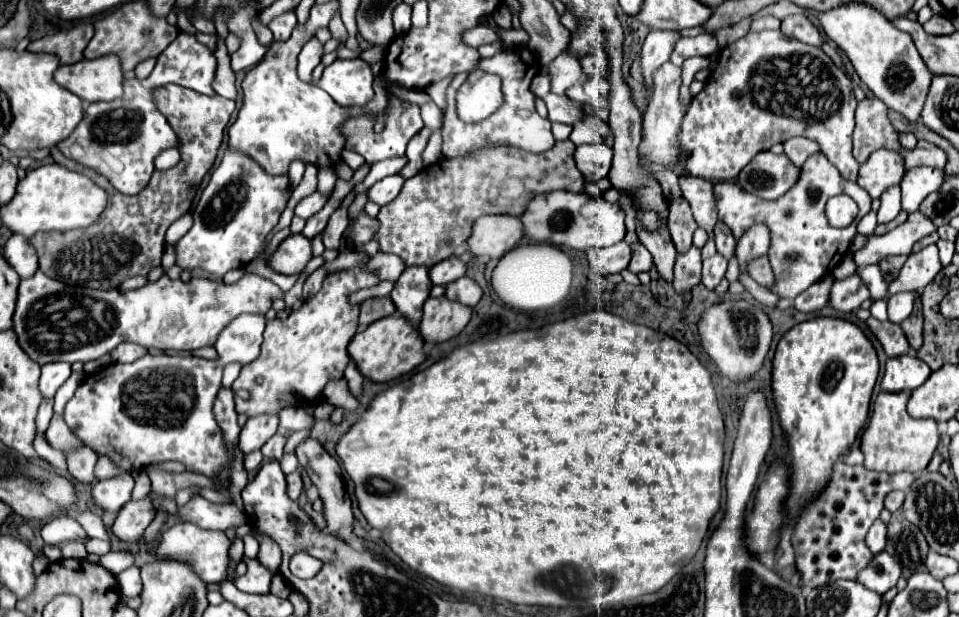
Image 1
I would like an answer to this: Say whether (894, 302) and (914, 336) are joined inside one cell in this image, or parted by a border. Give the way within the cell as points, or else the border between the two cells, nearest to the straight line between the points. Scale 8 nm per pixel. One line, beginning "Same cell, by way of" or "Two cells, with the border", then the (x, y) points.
Two cells, with the border (900, 324), (902, 323), (902, 321), (904, 321), (904, 319), (907, 319), (909, 316), (911, 316), (913, 306), (915, 303), (915, 296), (917, 294)

